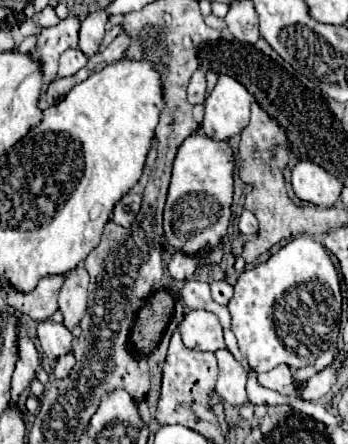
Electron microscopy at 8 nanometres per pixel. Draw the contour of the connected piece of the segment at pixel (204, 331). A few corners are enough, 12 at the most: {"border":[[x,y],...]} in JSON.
{"border":[[189,310],[181,322],[187,348],[225,348],[213,312]]}

